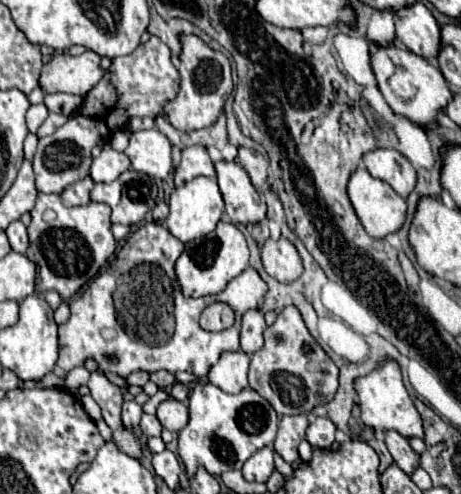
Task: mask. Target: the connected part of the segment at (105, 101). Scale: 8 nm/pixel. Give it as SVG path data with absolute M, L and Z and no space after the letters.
M150 36L148 42L140 44L132 54L112 58L110 68L104 72L102 80L90 88L84 96L82 106L68 118L66 124L56 128L54 134L44 136L38 140L38 148L34 154L34 174L36 174L36 188L38 192L54 192L60 194L66 186L82 180L88 174L92 156L90 150L106 142L104 136L114 132L114 126L108 126L108 118L122 118L130 120L132 116L152 116L156 118L162 114L164 104L174 100L180 90L180 76L172 64L172 56L168 46Z

